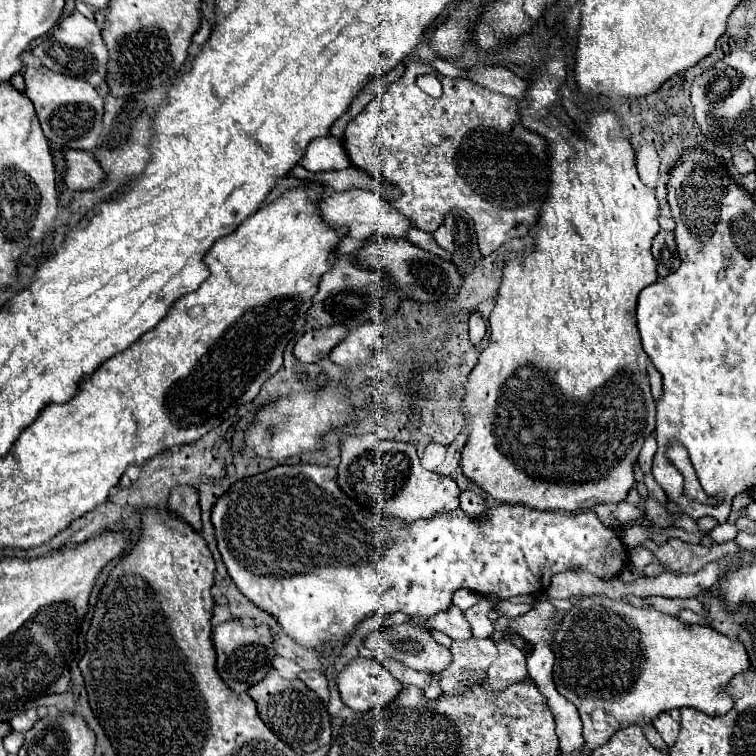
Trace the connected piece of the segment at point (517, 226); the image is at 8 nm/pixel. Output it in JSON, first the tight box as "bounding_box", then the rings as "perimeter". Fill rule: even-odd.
{"bounding_box":[344,62,550,256],"perimeter":[[[408,62],[406,64],[406,72],[404,76],[390,84],[386,88],[386,92],[382,92],[380,96],[376,96],[374,100],[370,100],[366,104],[366,108],[362,110],[362,114],[358,114],[346,128],[346,134],[344,134],[344,148],[352,160],[354,166],[374,174],[376,178],[384,178],[388,180],[390,184],[398,186],[400,188],[400,198],[394,202],[394,208],[398,212],[402,212],[406,218],[410,218],[414,222],[416,228],[424,230],[424,232],[434,232],[444,216],[448,214],[448,210],[466,210],[466,214],[472,218],[474,222],[474,230],[476,230],[476,238],[480,242],[480,252],[482,256],[488,256],[492,254],[494,250],[498,250],[504,242],[512,240],[512,238],[522,238],[526,236],[538,222],[538,214],[542,210],[542,204],[546,200],[546,194],[548,194],[548,188],[550,188],[550,174],[548,174],[548,148],[546,148],[546,140],[542,136],[536,136],[536,132],[528,132],[528,128],[524,128],[520,124],[520,102],[516,98],[510,98],[510,96],[504,96],[504,94],[496,94],[496,92],[488,92],[486,88],[480,88],[478,84],[468,84],[468,80],[462,80],[462,78],[448,78],[448,76],[442,76],[438,74],[438,70],[430,64],[424,64],[424,62]],[[420,74],[436,74],[438,80],[442,82],[442,96],[440,98],[432,98],[428,96],[426,92],[422,92],[418,86],[416,86],[416,76]]]}

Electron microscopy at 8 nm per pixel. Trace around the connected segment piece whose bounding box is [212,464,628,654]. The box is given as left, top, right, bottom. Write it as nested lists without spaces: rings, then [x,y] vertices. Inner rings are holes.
[[[318,464],[276,466],[276,468],[268,470],[268,472],[262,472],[258,476],[244,478],[240,482],[236,482],[230,488],[230,492],[226,496],[222,496],[214,504],[212,524],[216,528],[216,540],[218,540],[218,550],[222,554],[222,560],[226,564],[226,568],[228,568],[228,574],[232,576],[236,586],[240,588],[240,592],[244,596],[248,596],[262,610],[274,614],[278,618],[278,622],[282,624],[282,628],[298,644],[302,644],[304,648],[310,648],[312,652],[318,652],[318,654],[328,654],[328,652],[336,650],[338,646],[344,646],[346,640],[350,638],[350,634],[354,634],[354,630],[358,628],[358,624],[370,614],[378,614],[382,620],[386,620],[386,616],[394,614],[394,612],[404,612],[408,616],[432,618],[440,610],[448,610],[450,598],[454,594],[454,588],[474,588],[480,594],[494,592],[498,598],[510,598],[510,596],[518,596],[518,594],[542,592],[542,590],[546,590],[550,586],[550,578],[554,574],[570,570],[570,568],[576,568],[576,566],[584,566],[586,570],[596,572],[598,578],[610,580],[628,562],[626,548],[622,546],[622,542],[618,538],[618,532],[614,532],[612,528],[606,528],[598,520],[594,510],[588,510],[588,512],[582,512],[582,514],[552,512],[552,510],[548,512],[548,510],[534,510],[534,508],[528,508],[524,504],[500,502],[498,506],[488,508],[484,518],[470,518],[460,508],[456,508],[456,512],[444,512],[440,516],[434,516],[432,520],[414,520],[412,524],[400,524],[398,520],[386,516],[382,510],[366,510],[364,506],[356,504],[354,500],[348,500],[348,496],[344,496],[344,492],[340,492],[340,486],[336,484],[336,468],[318,466]]]

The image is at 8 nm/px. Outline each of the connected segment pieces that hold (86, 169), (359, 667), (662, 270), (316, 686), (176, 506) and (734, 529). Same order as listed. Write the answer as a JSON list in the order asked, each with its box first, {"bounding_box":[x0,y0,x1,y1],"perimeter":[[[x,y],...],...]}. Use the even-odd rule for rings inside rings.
[{"bounding_box":[62,148,104,190],"perimeter":[[[62,148],[64,156],[64,174],[62,184],[70,190],[88,190],[96,188],[104,180],[104,170],[96,164],[90,152],[82,150],[66,150]]]},{"bounding_box":[336,658,404,712],"perimeter":[[[372,658],[352,660],[336,678],[342,702],[354,712],[384,708],[404,686],[378,662]]]},{"bounding_box":[652,230,680,278],"perimeter":[[[660,230],[654,238],[652,244],[652,254],[658,262],[658,276],[666,278],[668,274],[672,274],[672,270],[676,270],[680,266],[680,258],[678,258],[678,250],[674,244],[674,234]]]},{"bounding_box":[298,670,328,702],"perimeter":[[[308,670],[308,672],[300,672],[298,674],[298,678],[310,688],[310,690],[314,690],[324,702],[328,700],[328,680],[326,680],[326,676],[322,674],[322,672],[318,672],[318,670]]]},{"bounding_box":[168,484,202,530],"perimeter":[[[184,484],[184,486],[174,486],[168,498],[168,508],[178,514],[182,520],[192,524],[194,530],[202,528],[200,520],[200,504],[198,504],[198,492],[196,488]]]},{"bounding_box":[708,522,740,544],"perimeter":[[[725,522],[716,525],[708,534],[715,543],[721,544],[722,542],[734,540],[739,532],[740,529],[735,523]]]}]

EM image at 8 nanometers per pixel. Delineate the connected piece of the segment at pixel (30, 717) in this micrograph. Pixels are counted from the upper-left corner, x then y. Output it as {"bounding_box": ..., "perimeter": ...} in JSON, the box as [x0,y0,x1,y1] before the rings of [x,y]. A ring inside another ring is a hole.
{"bounding_box":[10,708,38,732],"perimeter":[[[28,708],[26,712],[22,712],[22,714],[18,714],[18,716],[14,716],[12,720],[10,720],[10,726],[14,728],[14,730],[20,730],[20,732],[26,732],[26,730],[30,730],[34,724],[36,724],[36,720],[38,720],[38,714],[36,714],[36,708]]]}

